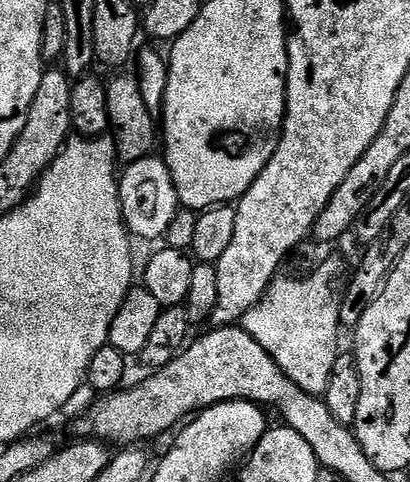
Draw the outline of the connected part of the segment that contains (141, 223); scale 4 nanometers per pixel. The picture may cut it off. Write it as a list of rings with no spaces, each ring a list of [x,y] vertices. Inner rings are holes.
[[[156,155],[129,162],[119,176],[118,197],[121,199],[122,219],[133,238],[146,241],[165,238],[168,225],[175,217],[180,202],[171,172],[163,158]]]

